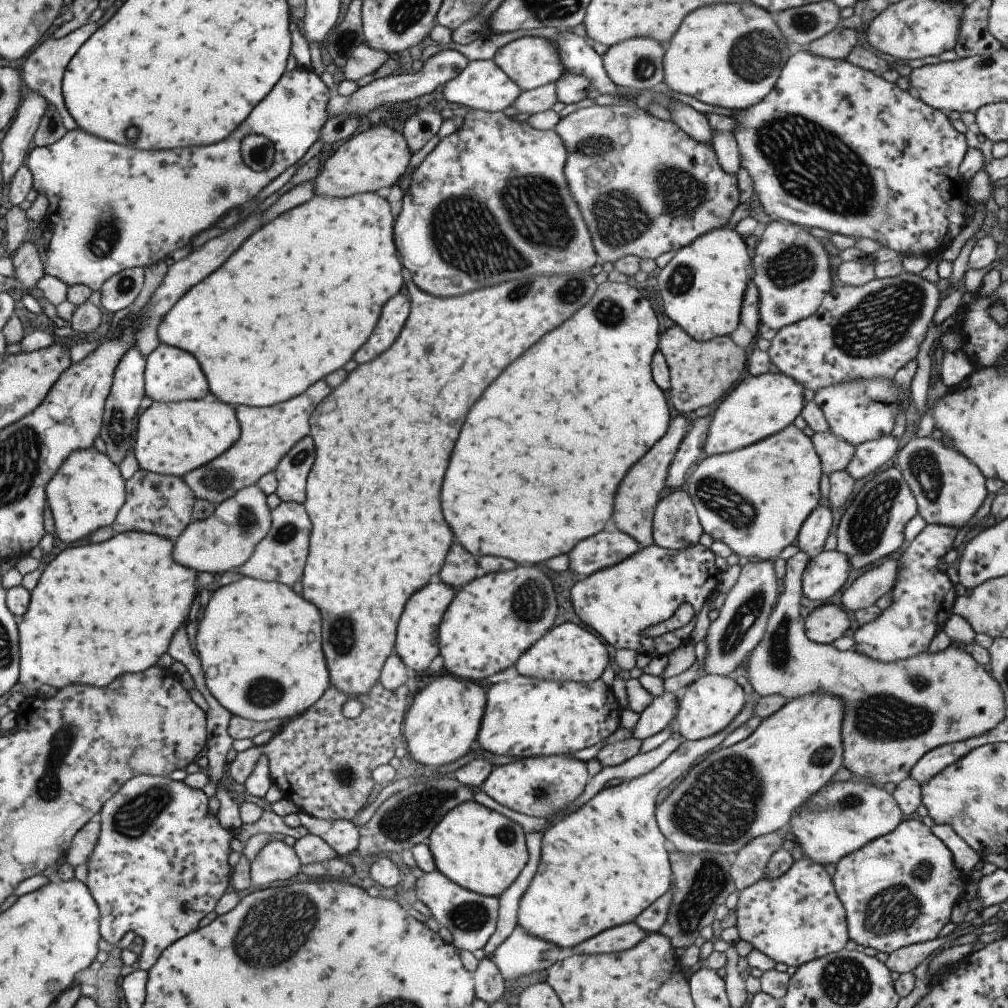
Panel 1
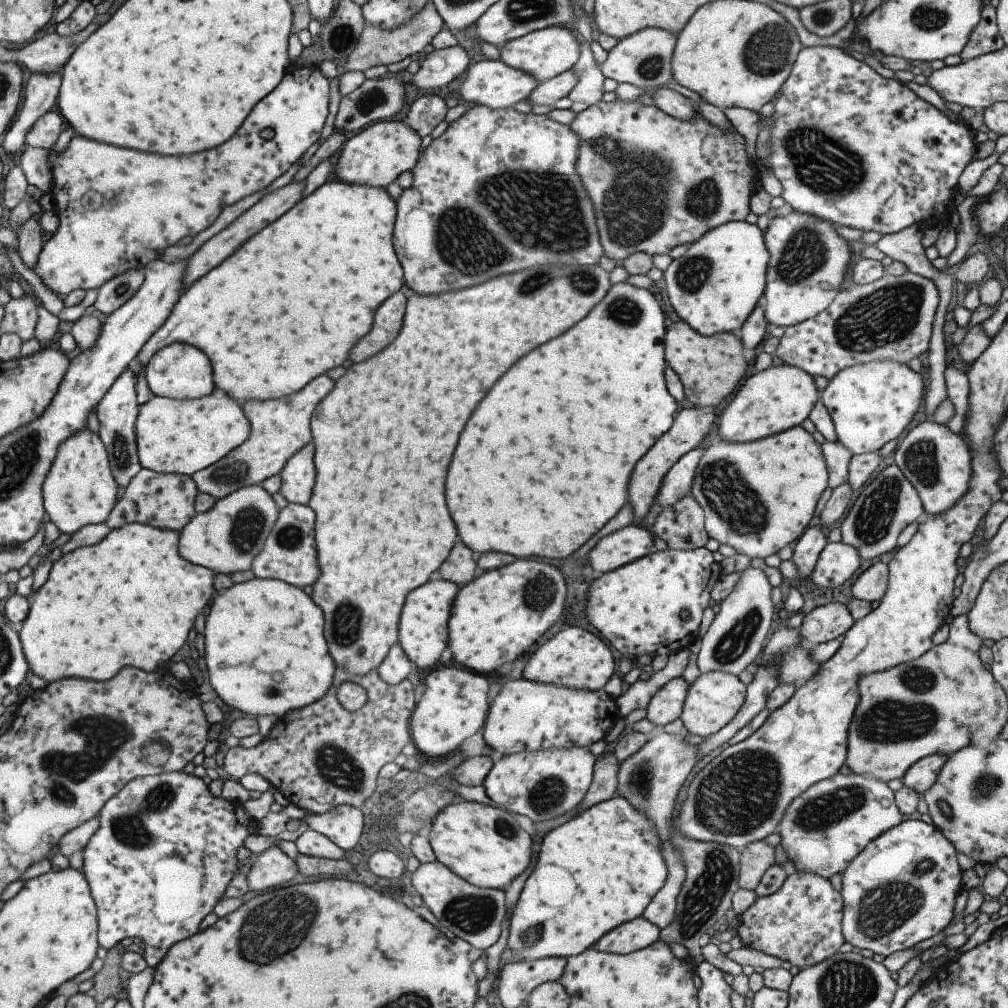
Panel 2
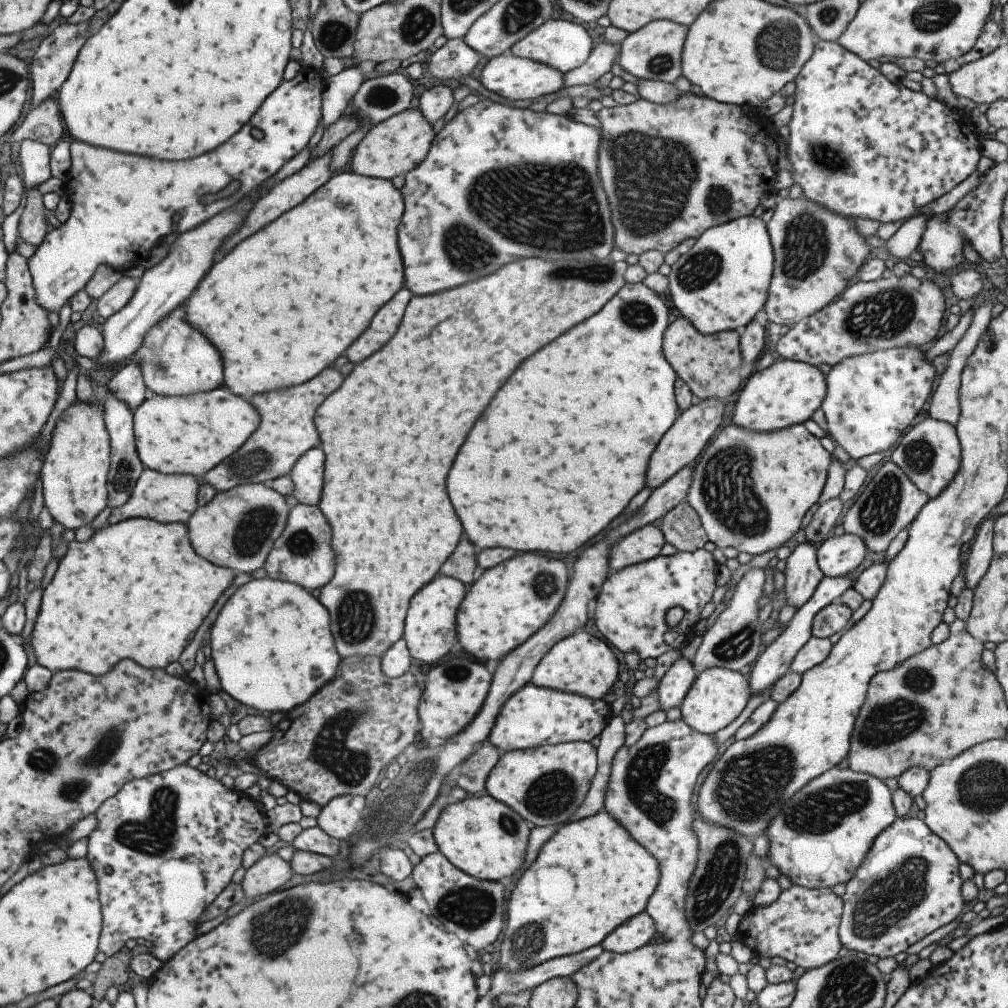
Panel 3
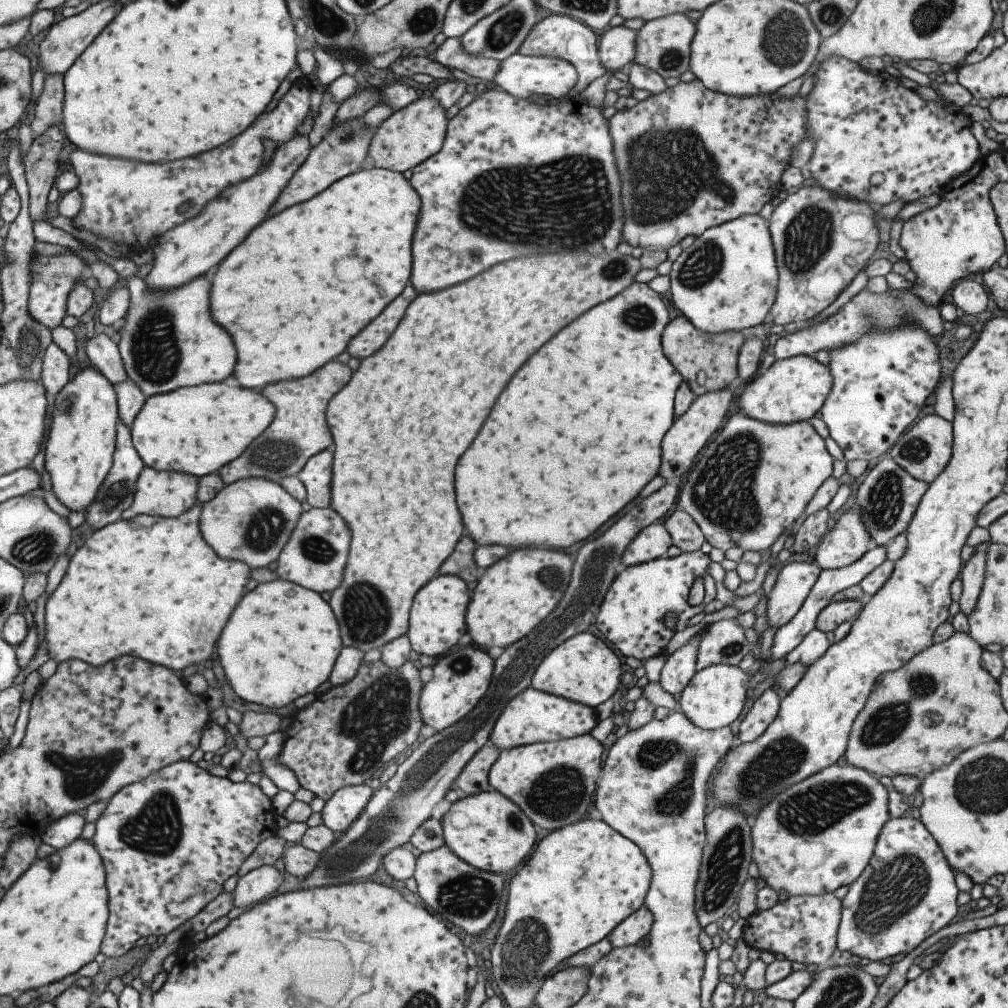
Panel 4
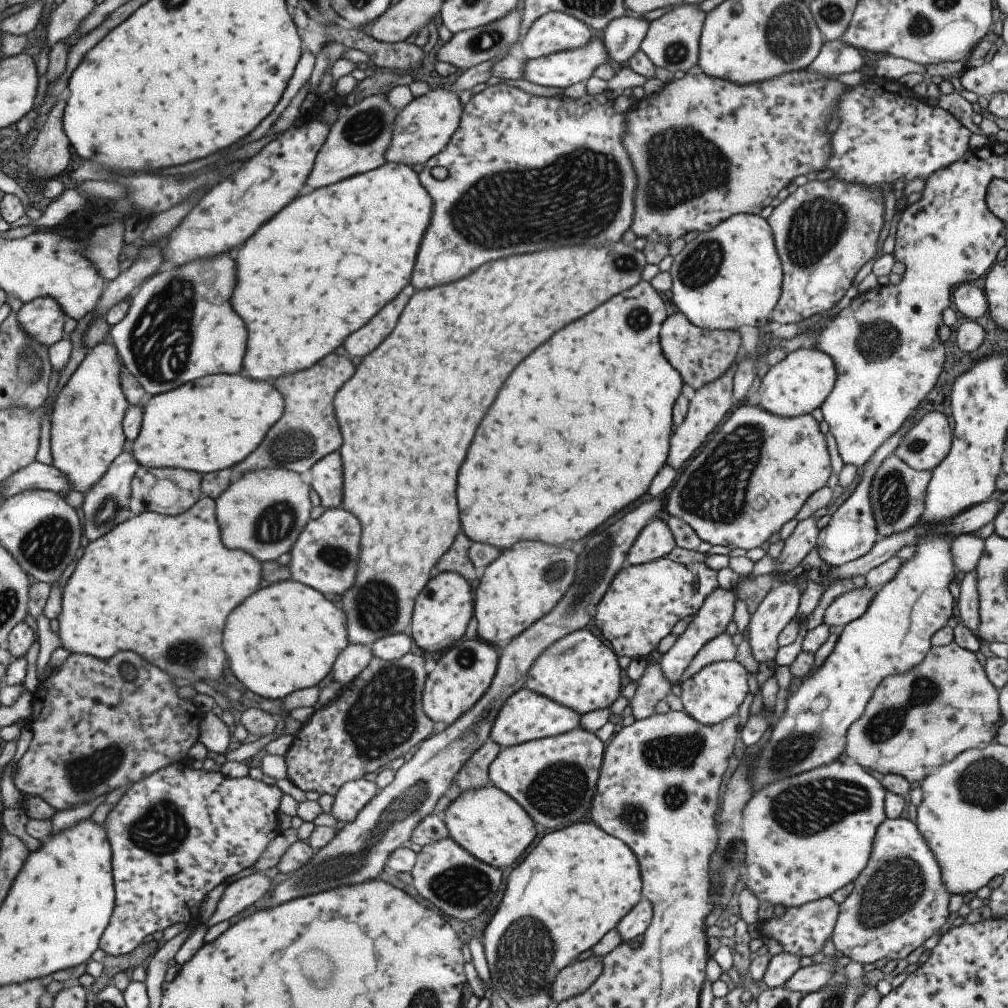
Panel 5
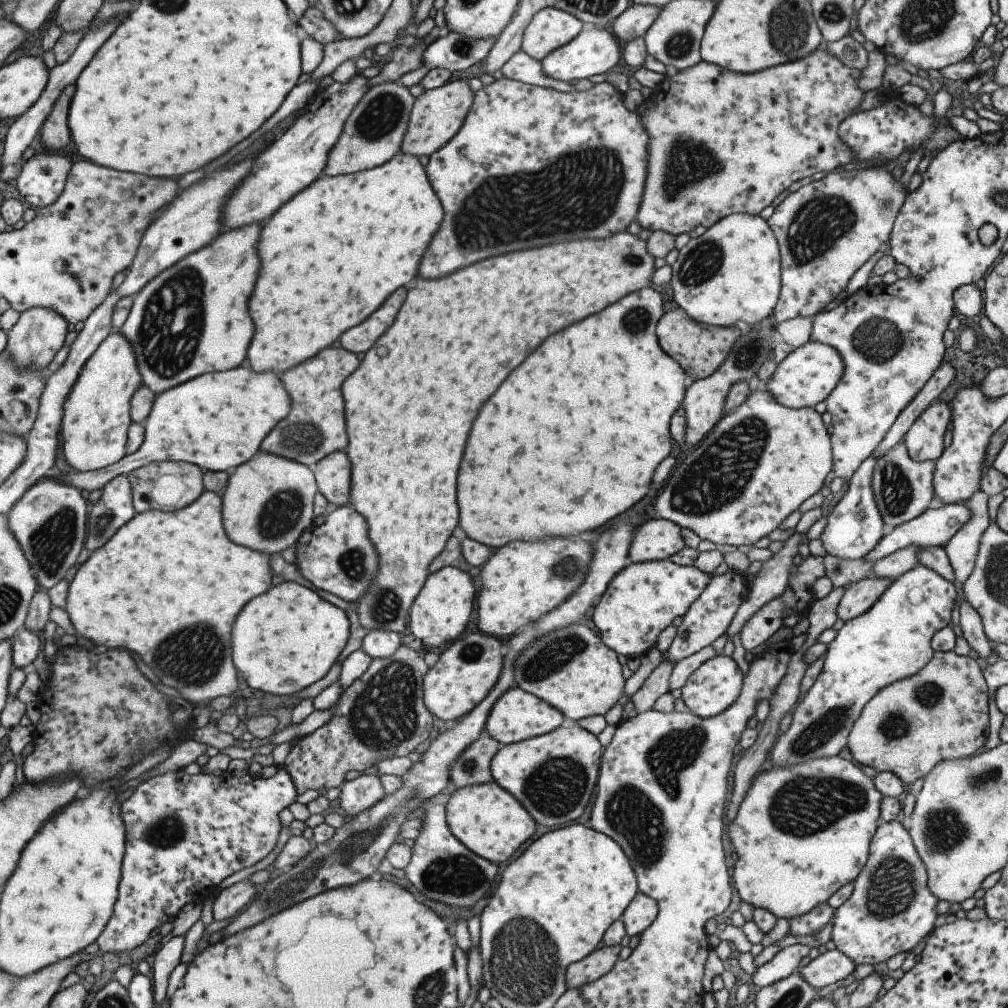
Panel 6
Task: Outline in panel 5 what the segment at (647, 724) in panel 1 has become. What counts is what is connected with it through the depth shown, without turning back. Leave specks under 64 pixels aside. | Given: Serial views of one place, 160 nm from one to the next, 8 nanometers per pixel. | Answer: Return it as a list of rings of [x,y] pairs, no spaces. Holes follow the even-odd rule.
[[[720,587],[712,590],[707,597],[703,599],[701,606],[695,614],[692,614],[691,621],[688,622],[686,629],[677,636],[673,645],[660,656],[658,665],[662,673],[671,685],[680,683],[680,676],[689,661],[697,654],[697,651],[706,642],[715,638],[719,633],[723,633],[725,627],[731,622],[733,614],[733,604],[735,604],[735,594],[731,589],[721,589]]]

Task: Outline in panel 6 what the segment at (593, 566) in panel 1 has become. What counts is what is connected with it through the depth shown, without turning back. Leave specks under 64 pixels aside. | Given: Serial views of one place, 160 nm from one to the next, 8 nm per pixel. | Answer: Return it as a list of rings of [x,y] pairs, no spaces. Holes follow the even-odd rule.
[[[649,519],[634,530],[628,556],[632,563],[668,559],[679,552],[685,543],[680,526],[665,519]]]

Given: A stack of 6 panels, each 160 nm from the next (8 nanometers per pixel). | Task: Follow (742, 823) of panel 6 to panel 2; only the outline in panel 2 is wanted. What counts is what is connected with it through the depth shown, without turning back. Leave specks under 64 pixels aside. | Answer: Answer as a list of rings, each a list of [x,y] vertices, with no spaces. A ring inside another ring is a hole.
[[[837,771],[793,798],[775,832],[795,872],[813,873],[827,880],[835,873],[841,874],[869,841],[900,823],[903,818],[895,806],[894,792],[885,783],[869,776]]]

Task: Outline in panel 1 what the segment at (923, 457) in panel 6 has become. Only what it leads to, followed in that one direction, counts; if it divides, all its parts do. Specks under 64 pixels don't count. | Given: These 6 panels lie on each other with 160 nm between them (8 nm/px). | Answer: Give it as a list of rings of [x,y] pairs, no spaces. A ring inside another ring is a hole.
[[[913,437],[897,451],[897,468],[916,502],[916,514],[926,524],[960,526],[979,508],[987,494],[986,479],[968,458],[933,437]]]

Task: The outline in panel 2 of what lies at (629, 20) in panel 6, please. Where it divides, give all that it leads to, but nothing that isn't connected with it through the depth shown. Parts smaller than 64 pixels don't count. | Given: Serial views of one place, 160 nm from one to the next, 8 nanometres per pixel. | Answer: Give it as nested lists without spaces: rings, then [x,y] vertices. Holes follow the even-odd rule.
[[[571,70],[563,71],[553,78],[539,83],[530,93],[527,100],[531,104],[552,106],[558,98],[568,96],[575,86],[577,75]]]

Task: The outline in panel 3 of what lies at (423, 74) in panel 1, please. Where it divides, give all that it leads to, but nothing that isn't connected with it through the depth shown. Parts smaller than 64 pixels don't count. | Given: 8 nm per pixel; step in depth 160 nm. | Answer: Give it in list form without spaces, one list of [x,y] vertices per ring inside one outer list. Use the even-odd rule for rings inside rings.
[[[447,39],[446,42],[432,52],[427,68],[429,75],[434,76],[437,80],[449,80],[449,78],[462,79],[469,75],[471,70],[477,66],[482,55],[467,46],[463,39]]]

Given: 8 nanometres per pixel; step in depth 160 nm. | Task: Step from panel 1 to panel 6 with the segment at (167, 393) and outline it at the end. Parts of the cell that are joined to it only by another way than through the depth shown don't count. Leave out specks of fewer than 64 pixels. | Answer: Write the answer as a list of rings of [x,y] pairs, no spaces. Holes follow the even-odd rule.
[[[259,223],[221,230],[205,246],[162,270],[132,297],[131,308],[117,330],[132,346],[142,385],[150,388],[155,396],[203,373],[229,370],[245,363],[246,350],[254,333],[254,324],[247,314],[247,300],[253,292],[259,270],[259,258],[255,250],[259,232]]]

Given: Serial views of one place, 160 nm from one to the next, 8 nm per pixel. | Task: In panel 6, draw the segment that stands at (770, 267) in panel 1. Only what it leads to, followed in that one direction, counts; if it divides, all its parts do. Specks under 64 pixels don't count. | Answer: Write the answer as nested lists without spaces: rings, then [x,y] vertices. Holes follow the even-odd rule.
[[[873,165],[863,170],[831,171],[819,180],[800,186],[781,200],[766,220],[777,241],[780,256],[780,289],[771,312],[774,324],[795,317],[812,317],[822,312],[831,300],[839,300],[853,273],[890,237],[892,222],[881,220],[884,202],[889,202],[891,210],[899,212],[907,193],[906,186],[891,177],[890,167]]]

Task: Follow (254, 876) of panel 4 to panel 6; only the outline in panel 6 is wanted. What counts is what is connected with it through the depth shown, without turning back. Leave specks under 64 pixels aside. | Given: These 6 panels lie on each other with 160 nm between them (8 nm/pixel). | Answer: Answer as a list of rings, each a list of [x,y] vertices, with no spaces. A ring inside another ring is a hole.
[[[248,880],[239,881],[219,890],[212,901],[212,918],[215,920],[231,918],[253,898],[254,892],[254,885]]]

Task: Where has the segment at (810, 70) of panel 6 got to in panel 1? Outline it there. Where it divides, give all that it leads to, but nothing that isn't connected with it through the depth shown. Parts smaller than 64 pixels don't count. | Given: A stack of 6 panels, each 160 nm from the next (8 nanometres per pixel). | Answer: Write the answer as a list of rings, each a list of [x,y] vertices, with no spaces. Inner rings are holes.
[[[635,104],[593,105],[587,108],[580,108],[559,119],[552,129],[561,137],[567,151],[567,158],[563,165],[565,180],[569,184],[569,192],[573,194],[575,202],[579,204],[579,210],[589,231],[593,248],[602,262],[609,261],[614,263],[618,258],[629,255],[635,255],[638,259],[654,259],[659,254],[663,254],[663,252],[679,250],[693,242],[698,236],[710,230],[725,227],[739,204],[737,177],[725,173],[719,167],[711,144],[697,142],[694,138],[685,134],[673,121],[653,117],[645,109]]]

